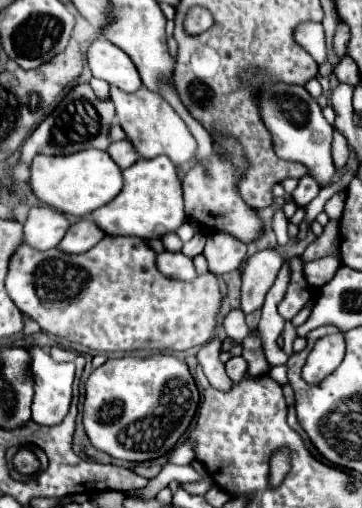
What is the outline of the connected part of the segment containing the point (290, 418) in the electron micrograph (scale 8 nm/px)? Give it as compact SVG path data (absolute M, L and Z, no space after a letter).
M290 406L288 408L288 415L287 415L287 423L288 425L294 429L303 439L307 449L311 452L311 454L318 459L319 461L330 465L330 463L328 461L325 460L325 458L323 458L318 452L317 450L315 450L313 444L311 443L311 441L309 440L307 434L305 433L305 431L301 428L298 420L297 420L297 415L296 415L296 410L294 408L294 406Z

